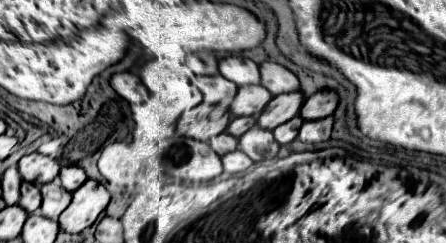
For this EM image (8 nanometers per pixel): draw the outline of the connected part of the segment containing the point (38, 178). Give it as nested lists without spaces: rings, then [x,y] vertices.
[[[30,153],[20,159],[18,169],[20,169],[20,175],[24,181],[30,181],[34,185],[44,185],[58,177],[60,163],[48,155]]]

